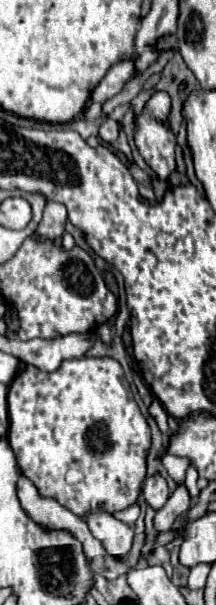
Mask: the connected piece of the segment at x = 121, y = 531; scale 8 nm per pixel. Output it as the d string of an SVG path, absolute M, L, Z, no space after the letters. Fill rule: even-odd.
M92 512L88 516L88 526L94 538L98 538L104 544L104 550L110 556L116 556L118 560L126 560L134 538L134 530L128 524L116 520L108 512Z

